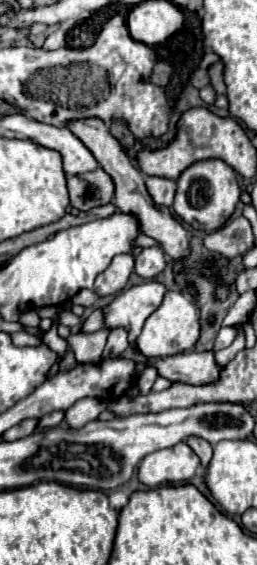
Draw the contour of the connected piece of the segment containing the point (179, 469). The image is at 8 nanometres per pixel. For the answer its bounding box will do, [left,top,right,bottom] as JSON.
[138,442,200,488]

